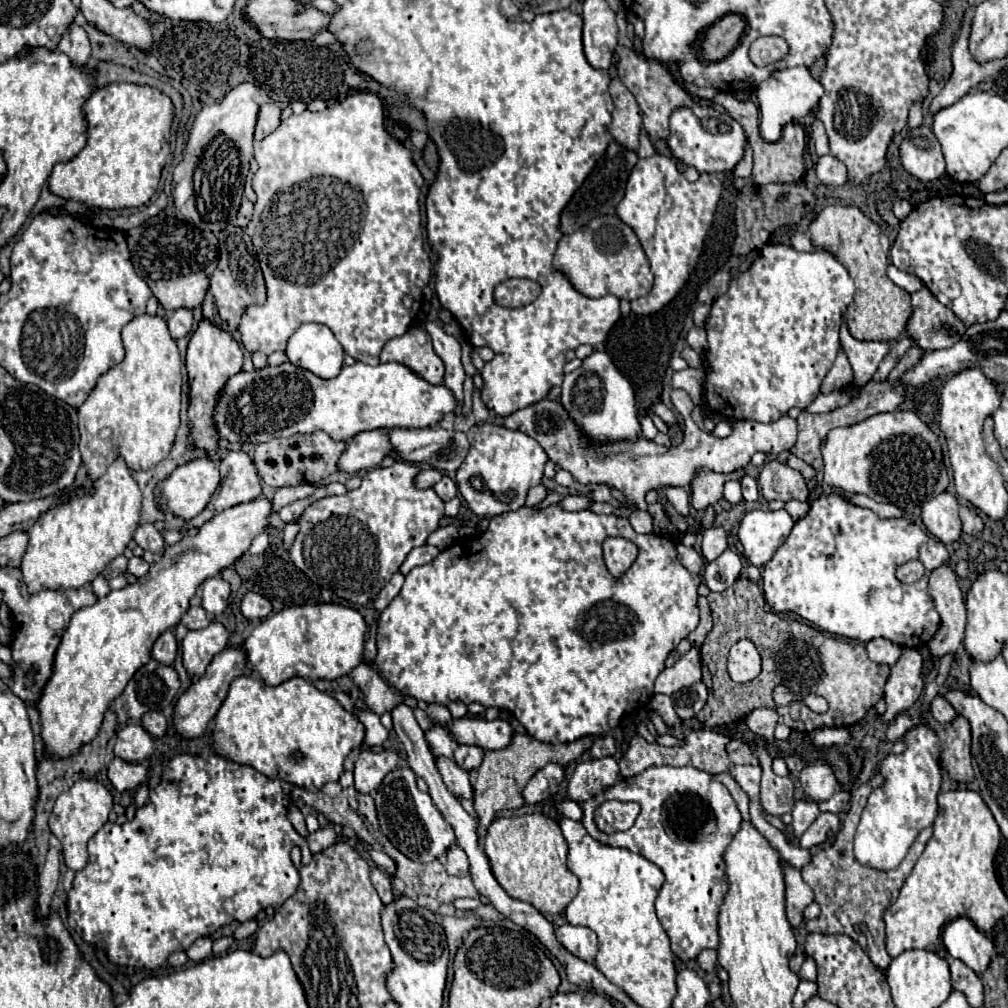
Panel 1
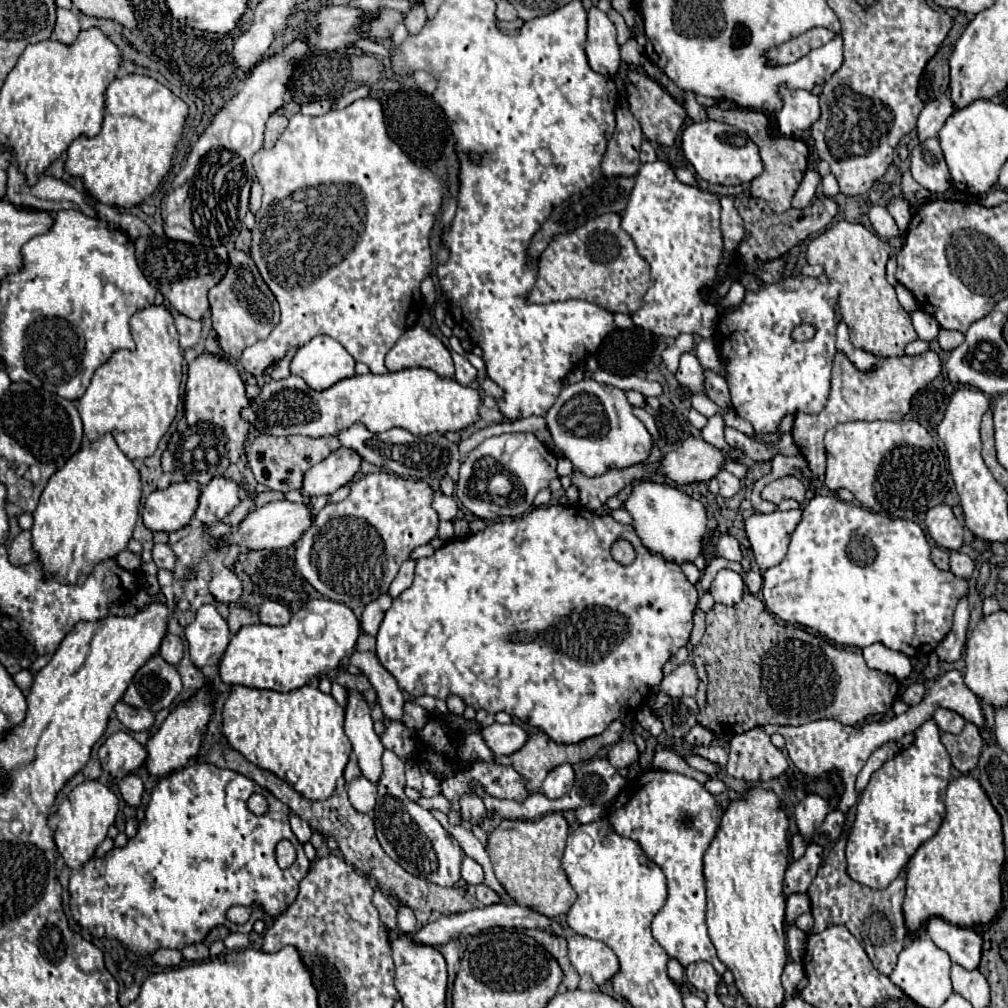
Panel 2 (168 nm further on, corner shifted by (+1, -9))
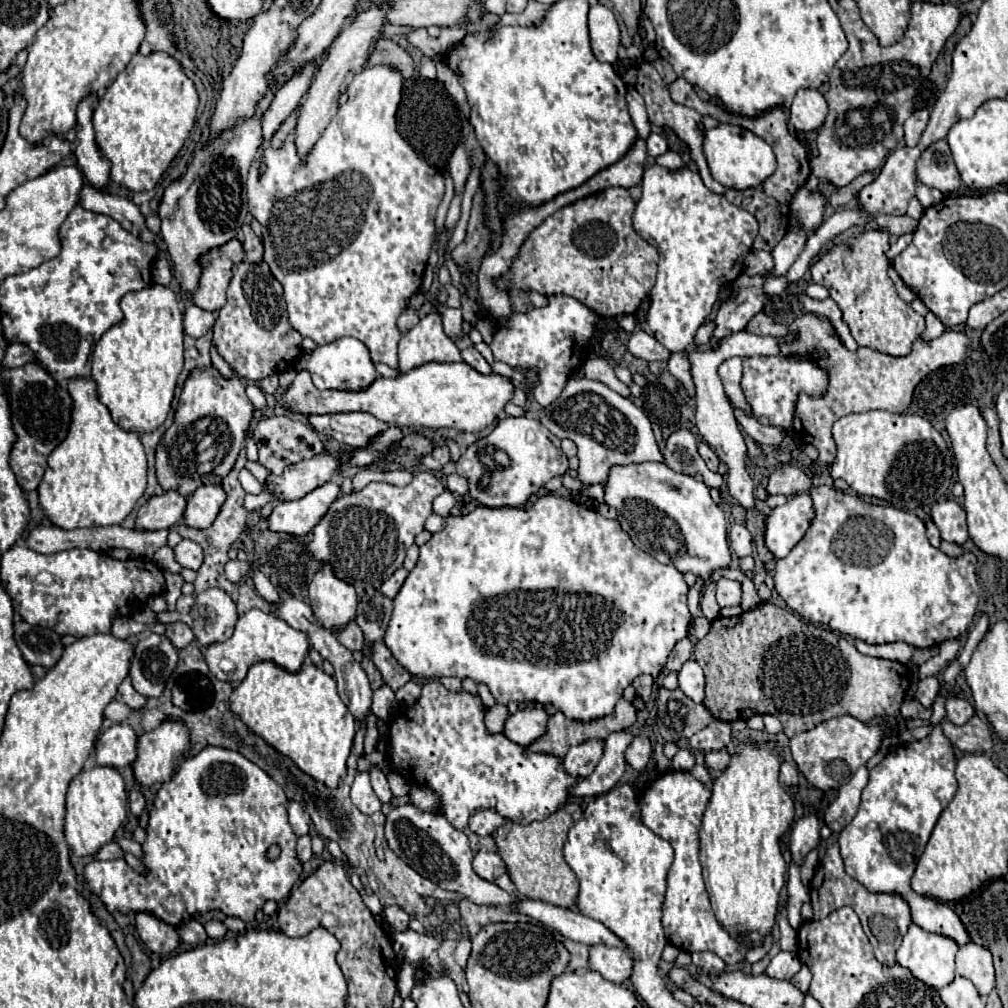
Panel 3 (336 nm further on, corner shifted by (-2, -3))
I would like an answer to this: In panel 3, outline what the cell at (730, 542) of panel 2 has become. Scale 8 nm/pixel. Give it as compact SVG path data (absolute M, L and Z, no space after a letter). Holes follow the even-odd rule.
M733 525L729 531L729 547L737 557L747 557L753 553L751 545L751 533L747 531L745 525Z

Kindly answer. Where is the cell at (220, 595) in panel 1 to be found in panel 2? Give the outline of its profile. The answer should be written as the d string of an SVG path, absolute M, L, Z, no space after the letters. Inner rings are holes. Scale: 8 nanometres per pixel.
M222 569L218 571L212 581L210 581L210 591L212 595L218 599L218 601L224 601L224 603L234 603L240 599L242 595L242 585L240 585L240 579L234 575L234 571L230 569Z

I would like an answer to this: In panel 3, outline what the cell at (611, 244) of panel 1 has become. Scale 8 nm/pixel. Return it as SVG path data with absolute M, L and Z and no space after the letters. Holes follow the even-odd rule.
M611 187L579 199L551 217L547 217L539 227L531 231L527 241L521 247L519 257L513 261L509 273L499 281L501 287L511 289L535 289L541 295L571 295L585 303L601 317L615 317L623 313L635 313L641 305L643 297L655 283L657 275L657 249L645 243L631 225L631 215L635 209L635 201L629 197L627 189Z

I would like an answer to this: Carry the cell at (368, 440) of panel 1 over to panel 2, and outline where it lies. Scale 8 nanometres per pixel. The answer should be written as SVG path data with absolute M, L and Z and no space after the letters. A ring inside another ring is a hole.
M340 447L304 475L300 493L304 497L330 495L342 485L348 485L358 471L360 471L360 457L356 453L350 453L350 449Z

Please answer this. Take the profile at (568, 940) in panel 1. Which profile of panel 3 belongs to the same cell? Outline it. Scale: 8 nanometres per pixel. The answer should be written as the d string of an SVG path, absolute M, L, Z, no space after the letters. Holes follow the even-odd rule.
M591 945L589 947L589 969L601 973L603 979L621 985L633 971L633 959L625 949Z

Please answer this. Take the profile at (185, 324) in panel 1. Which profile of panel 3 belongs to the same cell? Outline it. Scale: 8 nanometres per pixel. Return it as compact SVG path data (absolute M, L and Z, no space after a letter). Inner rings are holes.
M189 305L183 313L183 327L185 327L185 335L199 339L203 337L213 325L213 313L203 311L195 305Z

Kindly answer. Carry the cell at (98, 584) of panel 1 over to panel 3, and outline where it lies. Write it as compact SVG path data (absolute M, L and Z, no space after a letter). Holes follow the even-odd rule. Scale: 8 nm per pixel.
M207 589L195 597L195 605L187 614L176 610L156 614L158 622L169 624L176 621L187 623L201 647L221 643L233 635L237 623L237 609L231 597L221 589Z

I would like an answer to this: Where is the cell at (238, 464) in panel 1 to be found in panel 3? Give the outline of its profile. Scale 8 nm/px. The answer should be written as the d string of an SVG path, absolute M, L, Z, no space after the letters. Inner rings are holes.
M209 483L201 485L193 495L189 495L187 509L185 509L185 523L197 529L209 527L213 519L217 517L217 511L221 511L227 495L221 483Z

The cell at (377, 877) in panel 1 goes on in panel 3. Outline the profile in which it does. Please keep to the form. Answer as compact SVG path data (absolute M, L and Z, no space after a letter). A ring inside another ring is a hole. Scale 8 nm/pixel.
M389 905L389 907L385 907L385 915L387 915L389 925L393 925L397 931L405 931L405 929L407 929L409 915L407 915L401 907L397 907L397 905Z

